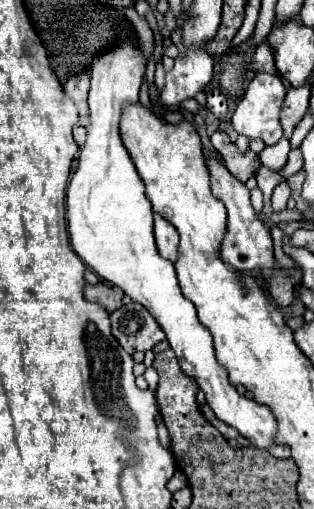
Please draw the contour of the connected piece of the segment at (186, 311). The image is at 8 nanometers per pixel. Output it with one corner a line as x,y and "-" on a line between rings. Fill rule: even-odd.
124,38
116,50
106,52
92,64
88,92
90,126
66,196
70,244
72,250
102,280
122,288
124,294
128,294
134,302
144,304
144,308
156,318
180,360
180,368
204,390
206,402
214,410
216,418
236,428
254,448
268,452
270,446
274,446
274,436
278,430
276,416
264,404
238,394
236,388
230,386
228,372
214,356
210,332
200,324
194,304
188,302
178,288
174,264
158,256
154,244
152,206
144,194
144,182
140,180
132,158
124,148
118,130
124,106
138,102
144,70
146,62
130,38

